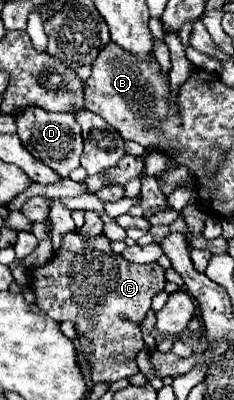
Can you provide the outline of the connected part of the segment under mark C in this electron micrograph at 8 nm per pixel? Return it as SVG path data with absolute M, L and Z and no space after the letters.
M79 230L63 234L63 242L59 250L55 250L53 258L47 264L31 270L31 290L35 294L35 304L39 310L57 322L71 320L77 324L79 342L83 344L83 352L89 364L93 366L93 382L115 382L139 372L135 358L145 348L139 322L149 312L153 296L159 294L163 286L165 270L159 264L133 264L129 260L123 260L123 256L111 250L109 238L103 232L97 236L87 236Z

